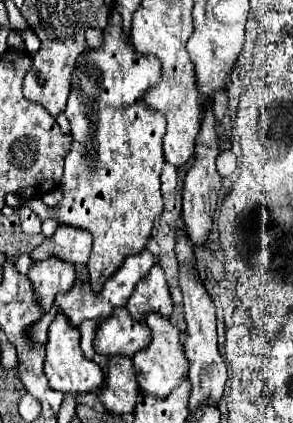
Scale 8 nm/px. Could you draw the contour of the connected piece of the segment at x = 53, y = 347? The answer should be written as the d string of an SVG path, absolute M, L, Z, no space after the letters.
M57 311L53 323L49 325L49 339L47 339L47 357L45 357L45 375L49 379L51 389L71 393L71 391L99 391L103 387L103 371L97 363L89 361L81 347L79 347L79 329L67 321L67 317Z

